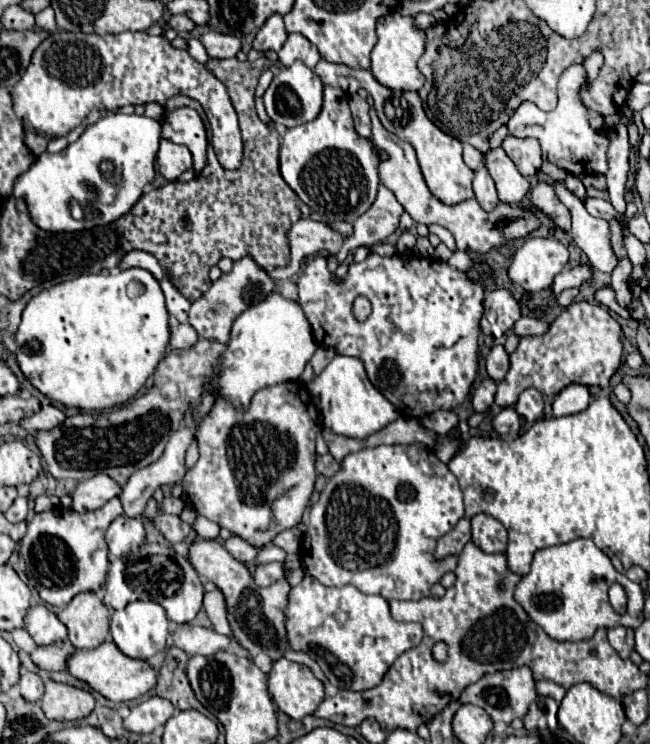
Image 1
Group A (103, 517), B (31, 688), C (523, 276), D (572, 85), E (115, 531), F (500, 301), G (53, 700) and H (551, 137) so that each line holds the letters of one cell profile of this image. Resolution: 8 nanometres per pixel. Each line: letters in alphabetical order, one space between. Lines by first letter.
A
B
C
D H
E
F
G

